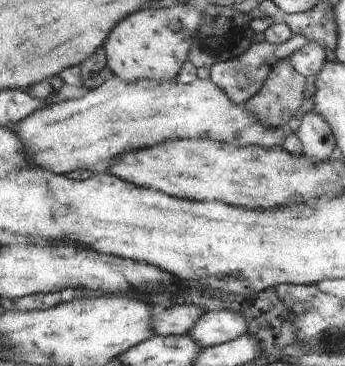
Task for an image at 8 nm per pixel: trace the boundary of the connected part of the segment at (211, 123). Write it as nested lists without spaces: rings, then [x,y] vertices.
[[[113,75],[105,85],[82,98],[36,111],[20,123],[17,133],[28,145],[36,165],[69,175],[77,169],[106,174],[113,161],[139,148],[183,138],[205,138],[235,147],[281,146],[289,129],[265,127],[251,112],[235,105],[210,79],[197,77],[190,84],[167,80],[127,83]]]

